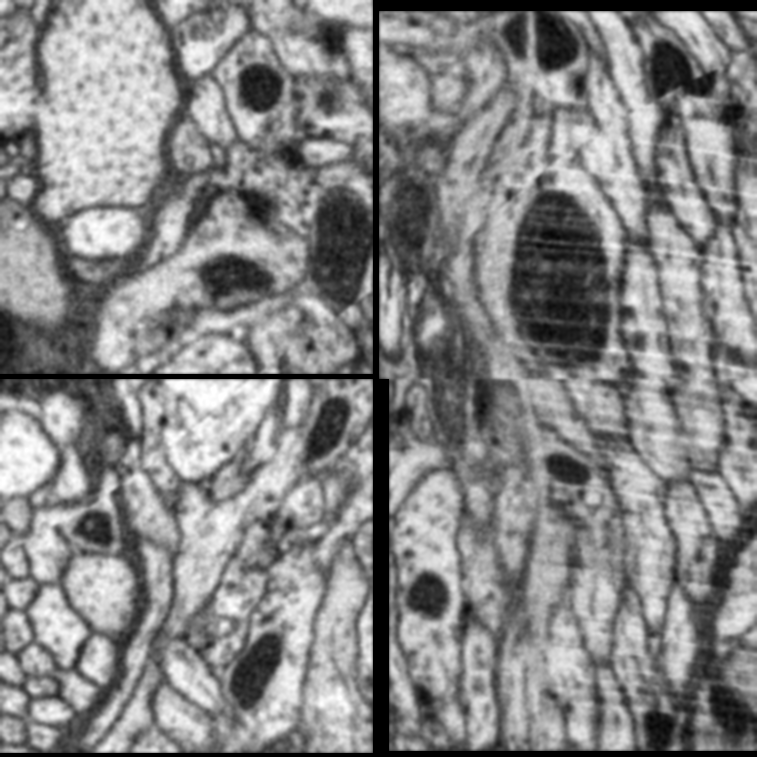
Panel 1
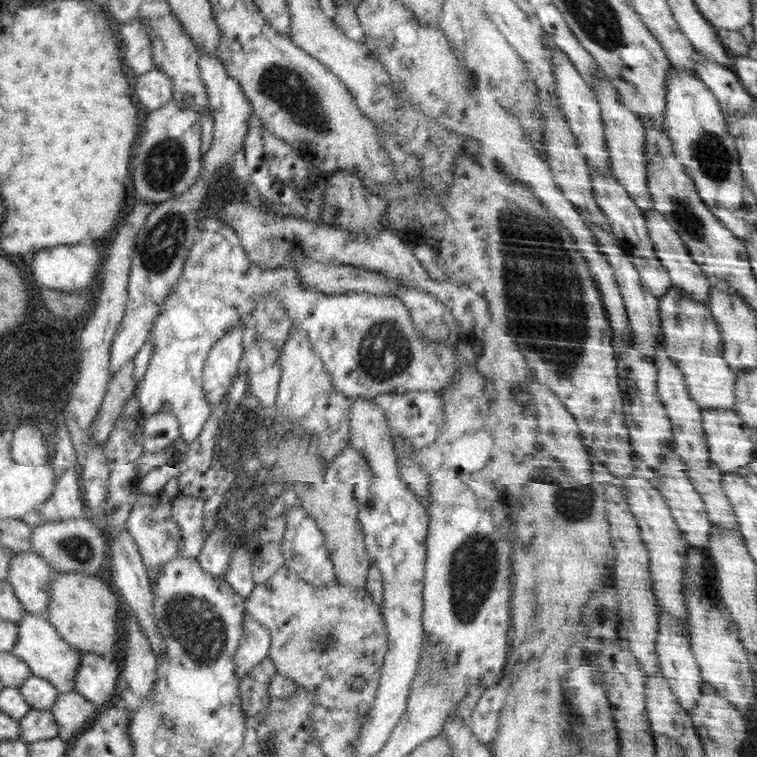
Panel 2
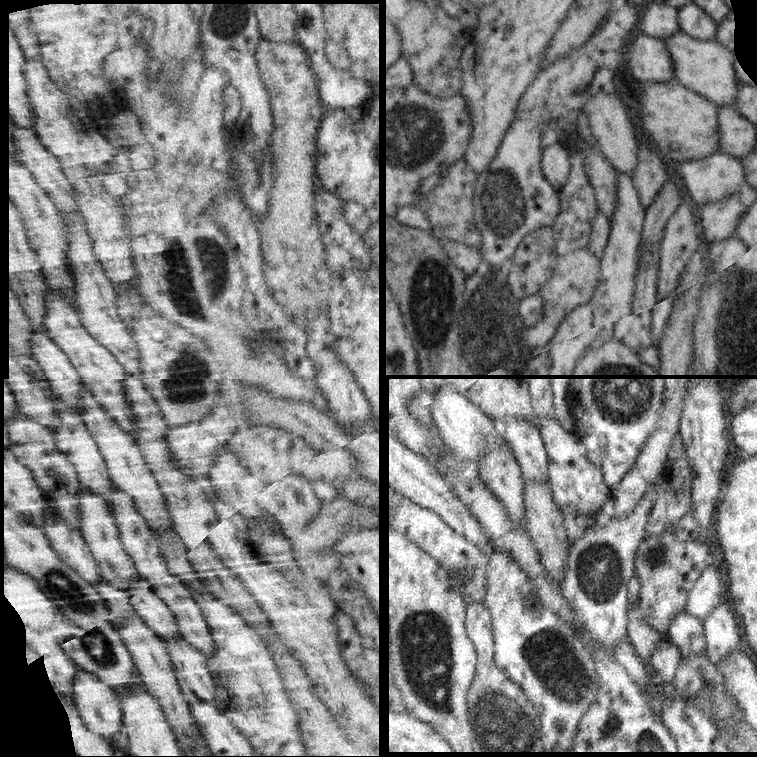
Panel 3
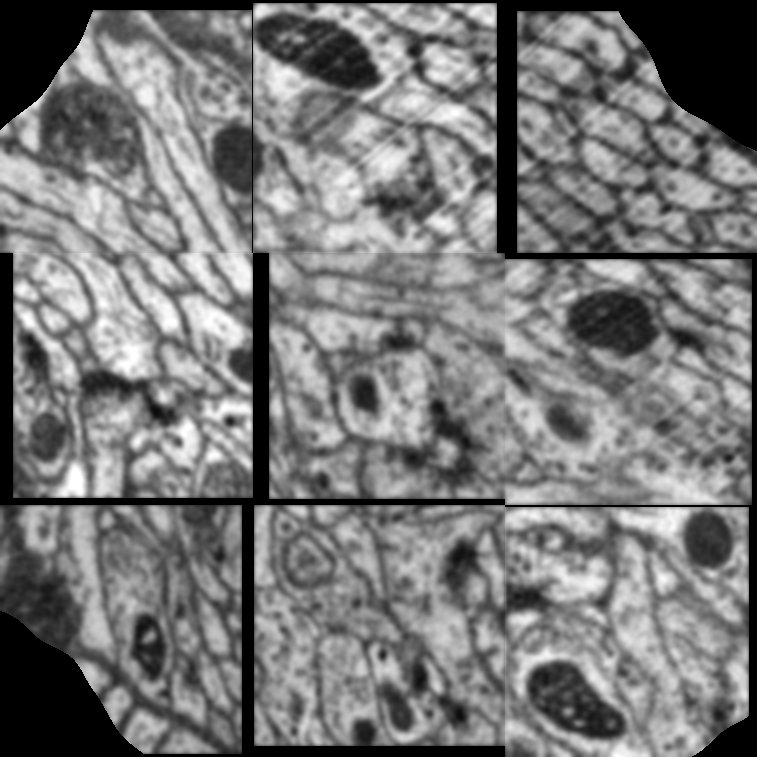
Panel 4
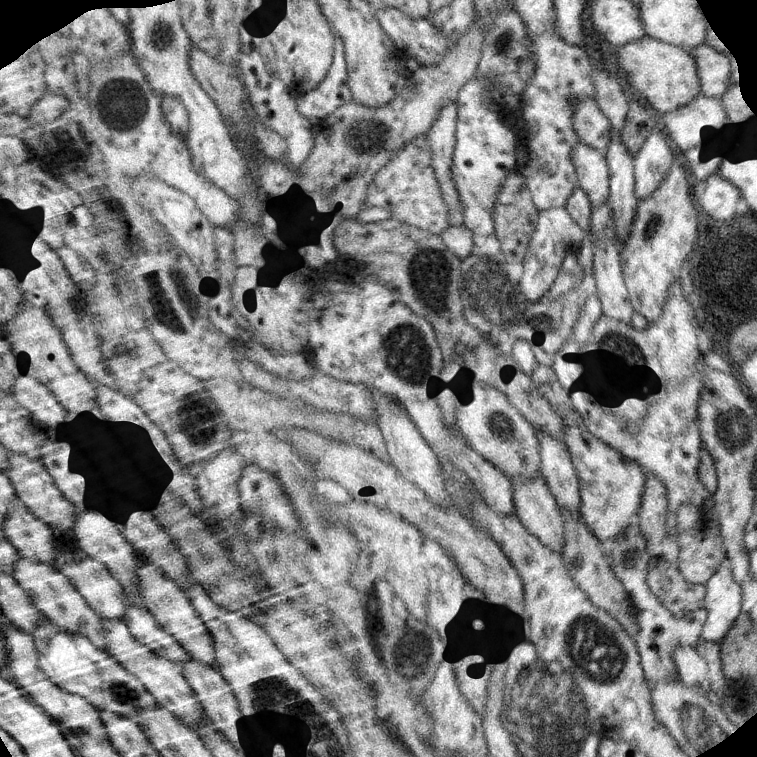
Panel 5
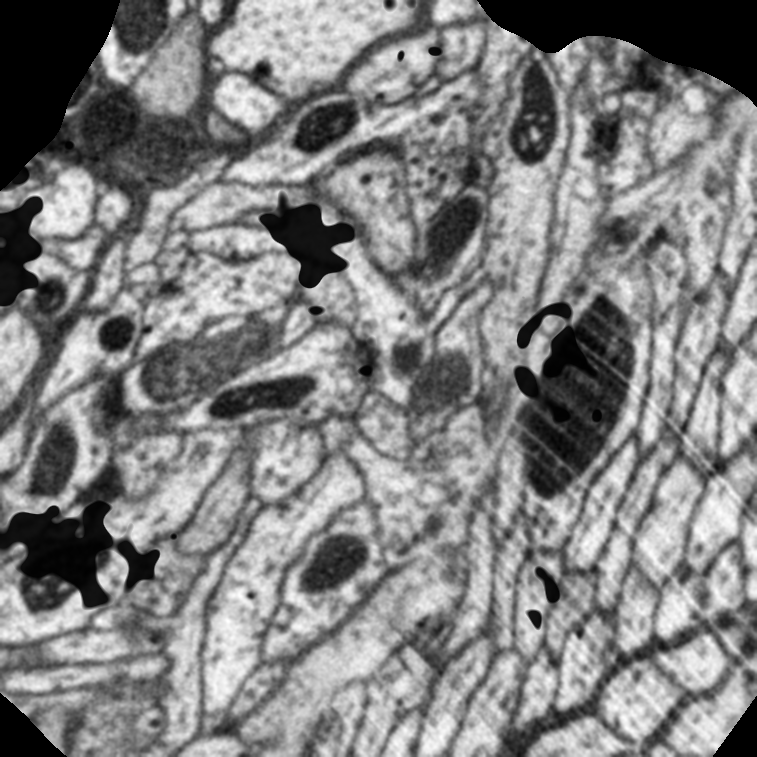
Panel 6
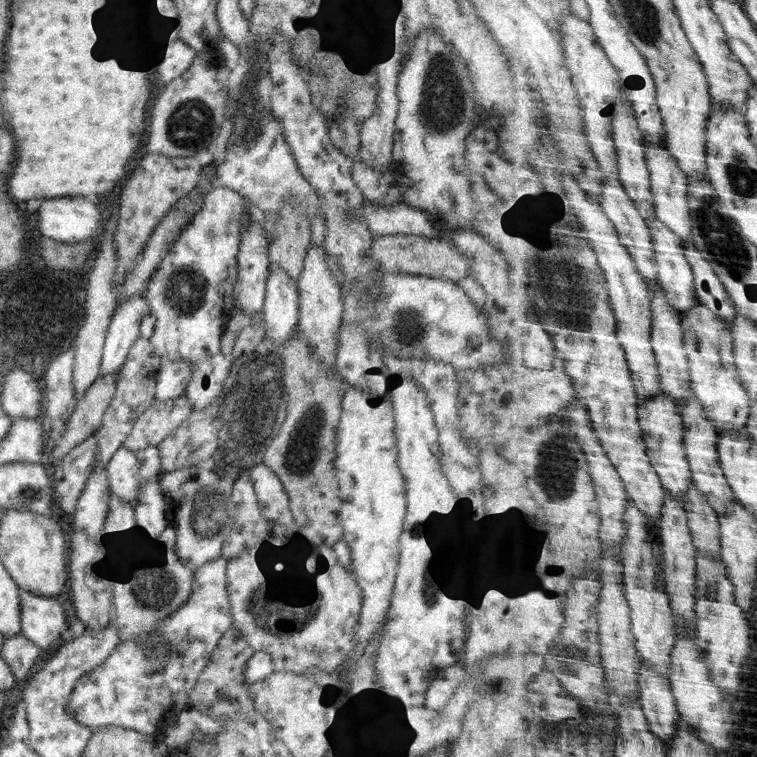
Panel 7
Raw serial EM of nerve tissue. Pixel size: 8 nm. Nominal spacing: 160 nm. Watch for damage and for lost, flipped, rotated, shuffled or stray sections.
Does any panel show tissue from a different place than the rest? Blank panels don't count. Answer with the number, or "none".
none

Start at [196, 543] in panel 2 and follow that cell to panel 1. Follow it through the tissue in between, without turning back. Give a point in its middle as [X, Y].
[194, 410]

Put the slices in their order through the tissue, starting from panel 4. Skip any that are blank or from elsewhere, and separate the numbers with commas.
4, 5, 3, 7, 2, 6, 1

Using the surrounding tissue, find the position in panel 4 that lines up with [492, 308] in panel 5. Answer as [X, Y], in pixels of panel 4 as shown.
[304, 467]

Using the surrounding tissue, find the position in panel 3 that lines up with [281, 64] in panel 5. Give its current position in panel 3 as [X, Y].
[345, 52]

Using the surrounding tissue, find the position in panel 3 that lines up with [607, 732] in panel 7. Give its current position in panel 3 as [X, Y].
[56, 117]

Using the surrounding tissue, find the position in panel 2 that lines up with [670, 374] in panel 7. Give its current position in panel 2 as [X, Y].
[654, 378]

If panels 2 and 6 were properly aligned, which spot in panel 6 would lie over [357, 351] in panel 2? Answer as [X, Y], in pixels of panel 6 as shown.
[389, 343]

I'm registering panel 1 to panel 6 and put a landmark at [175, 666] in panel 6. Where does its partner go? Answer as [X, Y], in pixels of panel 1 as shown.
[400, 710]

